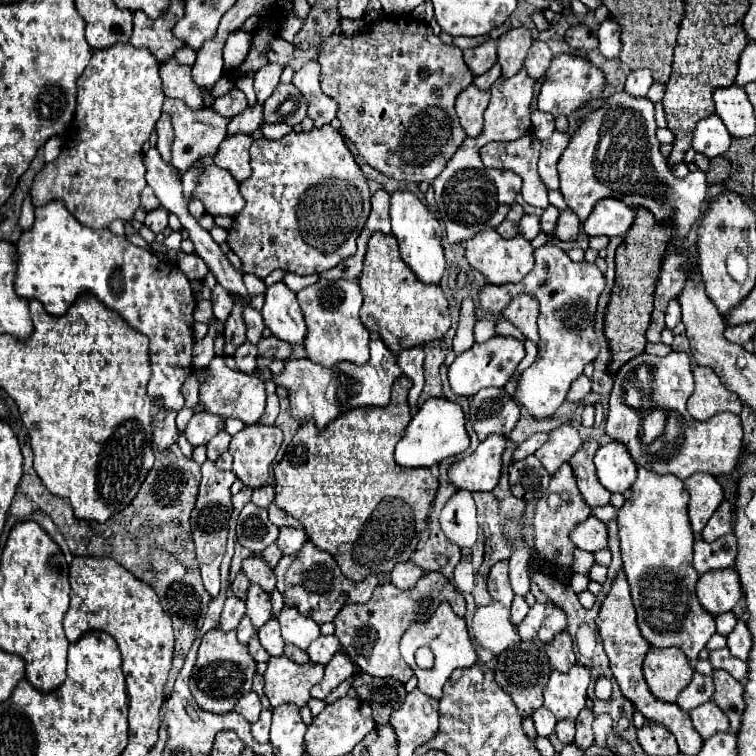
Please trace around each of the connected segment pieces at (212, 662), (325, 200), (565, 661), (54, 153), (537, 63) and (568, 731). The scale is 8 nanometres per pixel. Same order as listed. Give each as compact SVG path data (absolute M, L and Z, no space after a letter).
M214 628L204 634L198 660L190 674L190 692L196 698L198 706L212 714L226 714L232 712L236 702L250 692L252 678L256 674L256 662L248 654L248 648L238 642L236 632L222 632L220 628Z
M330 124L310 132L290 132L280 140L260 138L250 148L252 176L240 182L240 194L246 200L236 226L230 230L228 244L242 260L244 272L266 278L276 268L294 272L298 276L320 274L356 252L356 238L364 228L370 212L370 192L362 170L348 150L342 134Z
M568 632L564 636L558 636L556 642L552 642L552 644L546 646L548 660L554 666L554 670L568 672L576 664L576 656L574 656L572 648L574 646L572 646L572 638L568 636Z
M58 136L50 138L50 140L44 144L44 160L46 160L46 162L56 160L56 158L58 158L58 154L60 154L60 148L62 148L62 144L60 144Z
M534 40L530 46L530 52L524 60L524 68L526 68L530 78L540 80L546 74L550 60L552 60L552 52L550 52L548 44L542 40Z
M560 720L556 724L556 736L562 744L570 744L574 740L574 720Z

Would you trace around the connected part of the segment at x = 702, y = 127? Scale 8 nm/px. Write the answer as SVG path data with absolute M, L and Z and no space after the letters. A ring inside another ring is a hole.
M714 114L696 124L694 138L692 138L692 148L708 158L716 158L728 152L732 142L732 136L728 134L726 126L722 120Z

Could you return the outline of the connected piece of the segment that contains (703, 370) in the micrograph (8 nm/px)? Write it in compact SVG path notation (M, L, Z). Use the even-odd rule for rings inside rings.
M696 366L694 368L694 380L696 388L694 394L688 400L688 412L696 420L708 420L710 416L718 412L734 412L740 414L742 404L736 394L732 394L712 372L712 368L706 366Z

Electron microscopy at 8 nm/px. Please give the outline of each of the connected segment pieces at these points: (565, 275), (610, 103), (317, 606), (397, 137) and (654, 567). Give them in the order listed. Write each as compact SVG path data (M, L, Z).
M546 244L534 250L534 260L536 264L532 272L518 284L504 284L504 286L484 284L478 290L478 302L482 312L486 312L490 318L496 318L520 294L538 300L540 304L538 356L534 364L522 372L514 400L520 408L526 408L532 418L546 420L556 414L556 410L566 398L570 384L582 374L586 364L596 360L600 352L598 338L594 332L594 316L598 298L606 286L606 278L596 264L572 262L568 254L554 244Z
M618 92L610 96L600 110L588 114L558 162L560 192L580 222L584 222L596 202L608 194L620 196L630 208L644 206L652 210L658 222L672 220L676 234L686 238L706 200L706 174L696 170L690 172L688 178L676 178L658 146L654 104L648 98L632 98L626 92Z
M310 540L300 548L298 554L282 556L278 566L274 568L274 574L276 574L276 580L278 580L276 588L284 596L286 606L296 608L302 616L312 618L316 624L332 622L334 616L338 614L338 610L344 604L368 602L372 592L374 592L374 588L378 586L378 578L376 576L368 576L362 582L348 580L340 572L336 560L328 552L318 550Z
M410 14L386 16L374 26L364 26L352 38L332 34L326 38L318 62L322 66L322 92L338 102L342 134L356 146L360 158L378 172L402 182L432 182L464 142L466 132L454 112L454 100L472 84L474 74L462 60L462 50L444 44L426 22Z
M638 466L638 478L632 484L632 496L624 502L618 512L618 534L620 534L620 550L624 562L624 574L630 584L634 608L638 614L638 626L642 636L656 648L680 648L686 658L694 664L698 660L700 650L706 646L710 636L716 632L714 616L708 614L698 598L696 598L696 582L698 572L692 566L692 528L688 522L688 492L684 492L684 484L676 476L656 476L646 468Z

